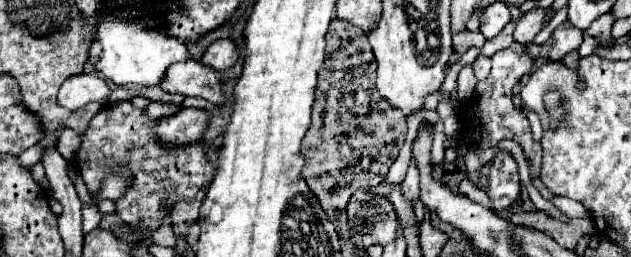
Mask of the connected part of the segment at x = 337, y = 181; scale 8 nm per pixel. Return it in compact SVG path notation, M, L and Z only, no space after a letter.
M341 18L331 20L325 52L327 58L319 70L315 90L313 120L303 140L303 178L319 198L329 220L337 226L339 236L347 238L345 206L351 194L385 180L389 166L405 142L407 124L405 114L399 108L389 106L377 92L377 66L363 30Z

